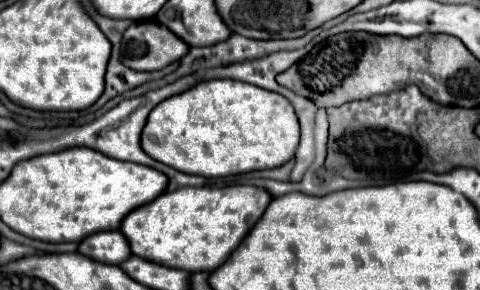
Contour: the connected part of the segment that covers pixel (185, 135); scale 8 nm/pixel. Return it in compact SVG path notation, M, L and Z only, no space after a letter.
M207 80L195 84L193 88L181 94L175 94L173 98L163 100L151 112L151 118L143 128L141 146L151 158L179 172L219 178L219 176L233 176L233 174L283 166L287 160L295 156L299 138L301 138L299 118L295 116L293 104L285 96L275 94L271 90L263 90L247 82Z

